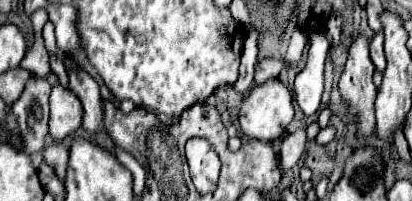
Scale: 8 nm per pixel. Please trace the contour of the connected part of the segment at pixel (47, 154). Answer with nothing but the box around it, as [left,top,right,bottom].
[42,145,68,179]

